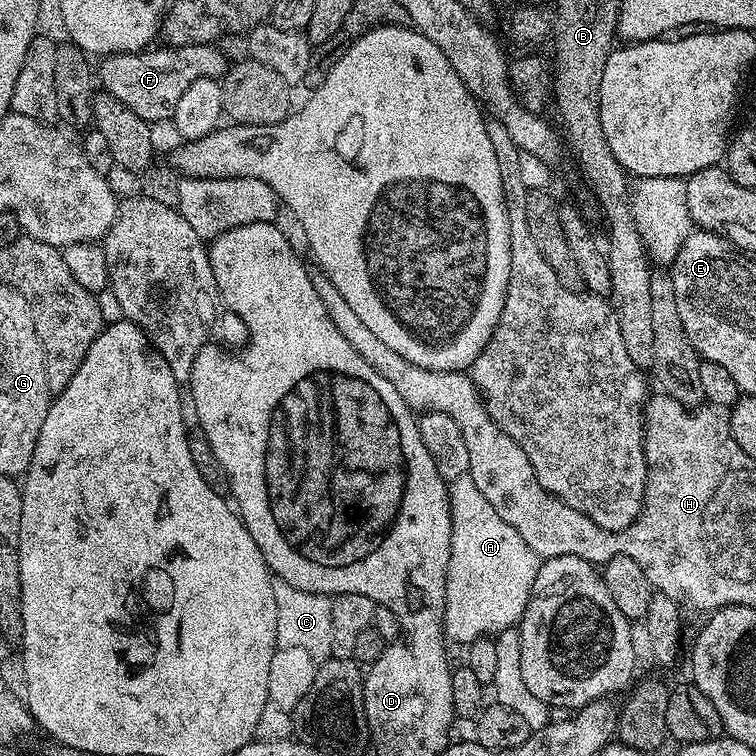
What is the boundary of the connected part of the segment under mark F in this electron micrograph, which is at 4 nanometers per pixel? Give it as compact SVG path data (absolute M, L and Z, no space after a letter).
M215 43L182 44L179 46L149 47L142 52L116 52L103 57L98 64L98 84L105 93L118 98L138 118L149 122L167 121L182 94L186 94L190 82L198 78L215 80L226 71L224 56Z

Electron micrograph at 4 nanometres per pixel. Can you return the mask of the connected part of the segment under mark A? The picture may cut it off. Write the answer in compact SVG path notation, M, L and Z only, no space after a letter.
M472 476L451 481L448 504L452 508L452 537L446 570L444 635L449 641L457 640L467 646L476 639L492 638L519 625L542 560L522 542L514 526L498 518L498 510L486 502Z

